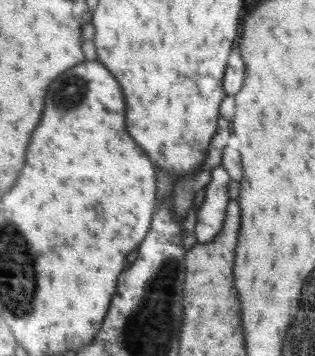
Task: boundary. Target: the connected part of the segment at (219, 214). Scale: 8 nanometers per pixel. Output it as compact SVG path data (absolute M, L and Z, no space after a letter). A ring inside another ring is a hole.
M214 167L211 180L205 186L205 200L197 211L195 236L198 244L212 241L221 231L226 219L230 177L224 167Z

